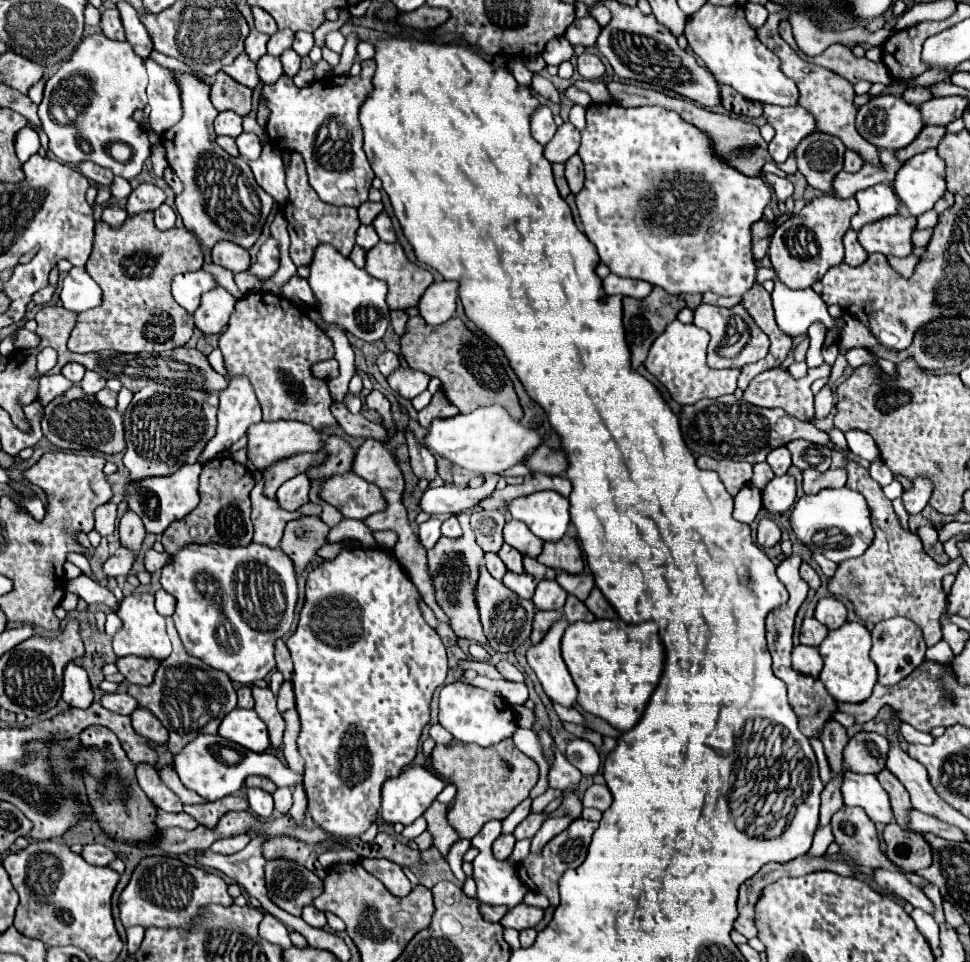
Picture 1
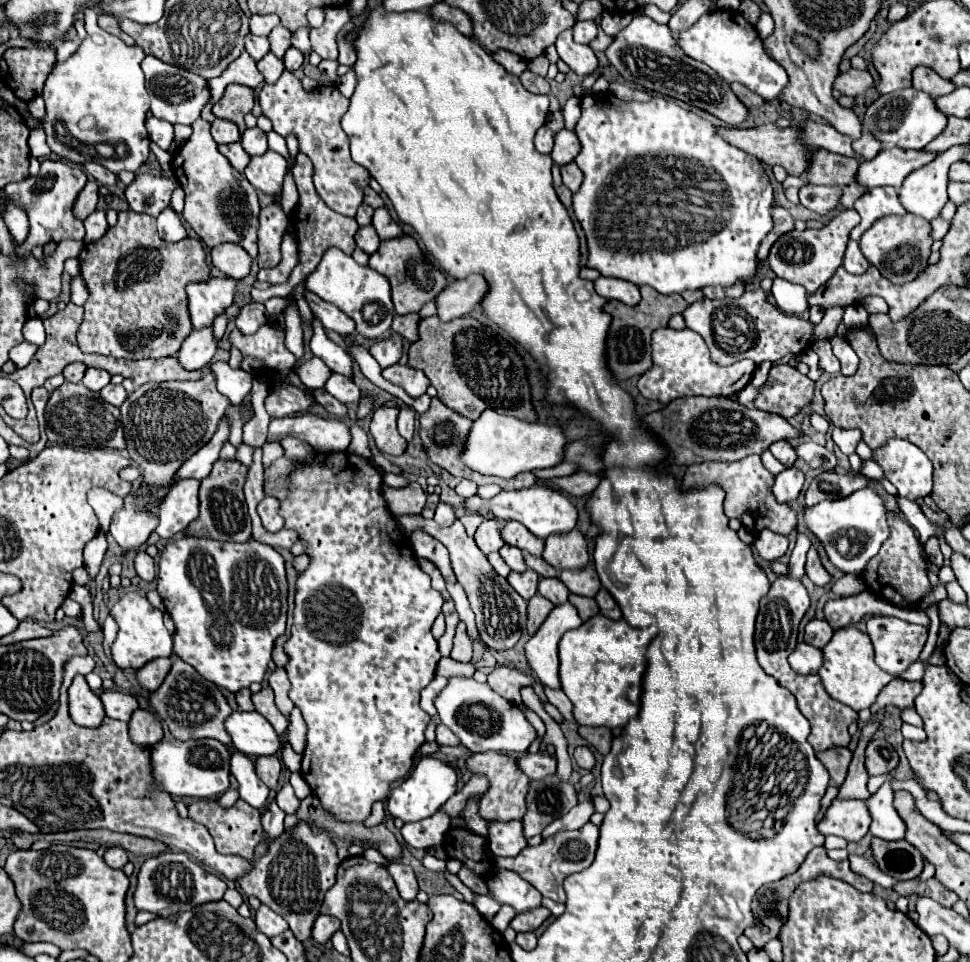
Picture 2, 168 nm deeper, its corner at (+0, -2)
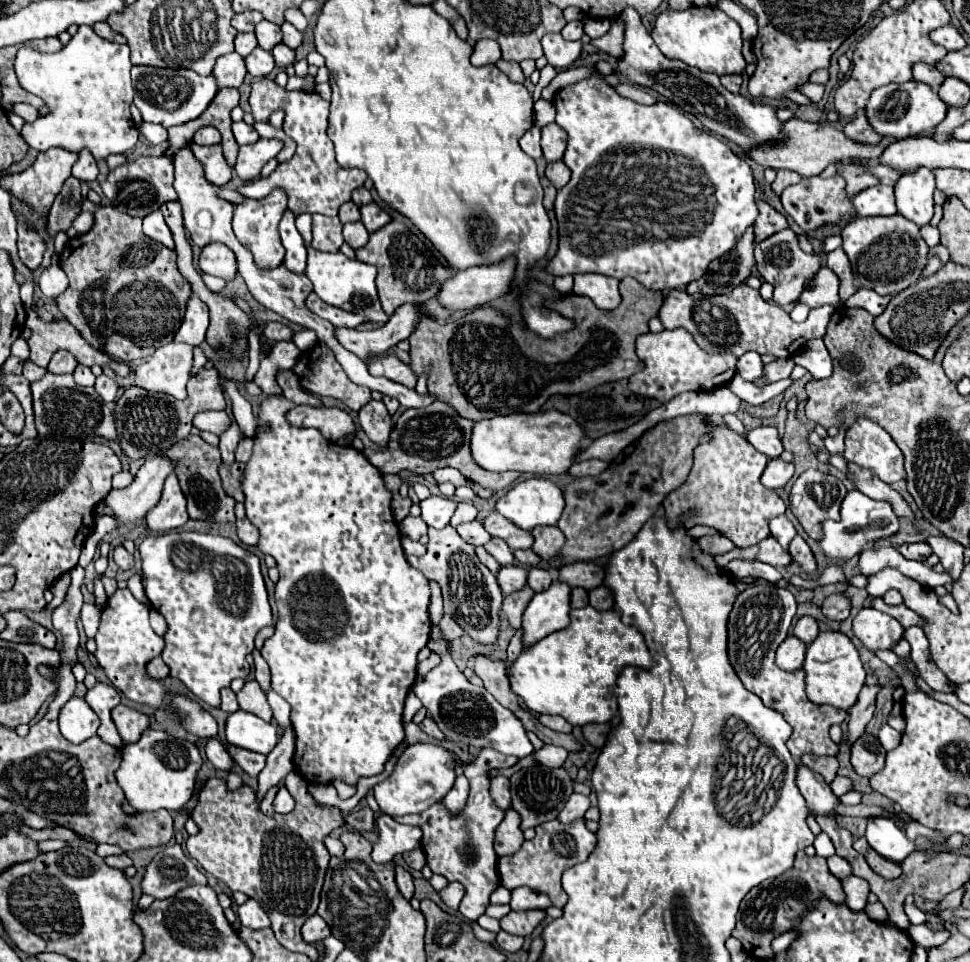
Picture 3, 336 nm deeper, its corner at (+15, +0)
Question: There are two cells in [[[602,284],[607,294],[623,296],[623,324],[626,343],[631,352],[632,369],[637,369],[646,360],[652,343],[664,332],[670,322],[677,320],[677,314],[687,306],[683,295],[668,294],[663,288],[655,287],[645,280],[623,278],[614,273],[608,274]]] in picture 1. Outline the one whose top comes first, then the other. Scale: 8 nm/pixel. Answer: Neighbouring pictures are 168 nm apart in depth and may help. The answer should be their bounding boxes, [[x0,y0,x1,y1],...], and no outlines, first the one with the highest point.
[[603,273,655,300],[623,287,687,369]]

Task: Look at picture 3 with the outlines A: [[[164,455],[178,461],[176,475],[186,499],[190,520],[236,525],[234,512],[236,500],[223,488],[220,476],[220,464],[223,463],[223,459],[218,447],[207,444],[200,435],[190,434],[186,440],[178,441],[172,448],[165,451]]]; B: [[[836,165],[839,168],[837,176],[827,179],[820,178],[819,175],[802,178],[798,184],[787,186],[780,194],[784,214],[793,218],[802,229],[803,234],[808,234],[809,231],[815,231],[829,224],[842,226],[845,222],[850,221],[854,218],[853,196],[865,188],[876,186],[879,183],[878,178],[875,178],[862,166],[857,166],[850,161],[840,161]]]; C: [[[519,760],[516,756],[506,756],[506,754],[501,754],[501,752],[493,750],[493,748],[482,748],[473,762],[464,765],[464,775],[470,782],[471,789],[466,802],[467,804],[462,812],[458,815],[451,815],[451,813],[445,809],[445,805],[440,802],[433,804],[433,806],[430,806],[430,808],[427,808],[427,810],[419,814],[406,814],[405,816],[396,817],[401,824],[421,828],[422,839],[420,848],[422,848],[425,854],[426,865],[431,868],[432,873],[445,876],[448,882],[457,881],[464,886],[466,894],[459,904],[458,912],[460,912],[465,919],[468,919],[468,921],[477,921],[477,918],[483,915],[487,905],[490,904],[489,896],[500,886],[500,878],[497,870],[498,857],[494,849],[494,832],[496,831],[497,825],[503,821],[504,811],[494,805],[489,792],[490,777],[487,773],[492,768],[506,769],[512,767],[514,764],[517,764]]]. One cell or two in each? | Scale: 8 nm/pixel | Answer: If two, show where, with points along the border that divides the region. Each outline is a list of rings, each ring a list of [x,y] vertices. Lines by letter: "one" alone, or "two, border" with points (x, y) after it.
A: one
B: two, border (837, 175), (844, 179), (844, 192), (851, 199)
C: one

